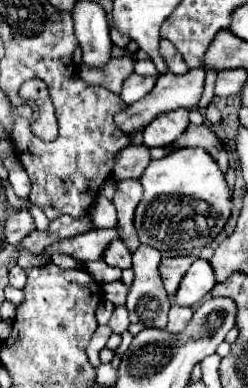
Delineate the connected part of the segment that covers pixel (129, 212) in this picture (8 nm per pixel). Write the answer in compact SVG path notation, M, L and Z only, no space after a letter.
M126 178L126 180L118 180L116 182L116 194L114 194L114 206L118 210L118 224L116 224L116 230L122 232L122 238L126 242L126 246L134 252L140 242L138 242L138 236L134 232L134 226L132 226L132 216L134 216L134 208L138 206L142 198L142 184L138 178Z

